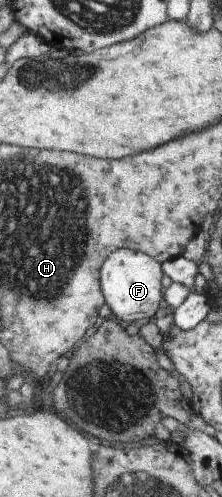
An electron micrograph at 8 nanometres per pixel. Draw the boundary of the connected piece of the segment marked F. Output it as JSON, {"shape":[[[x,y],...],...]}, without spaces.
{"shape":[[[122,248],[110,256],[103,264],[101,287],[105,293],[105,302],[111,312],[124,322],[141,324],[144,318],[152,318],[160,310],[164,268],[153,256],[136,250]]]}

